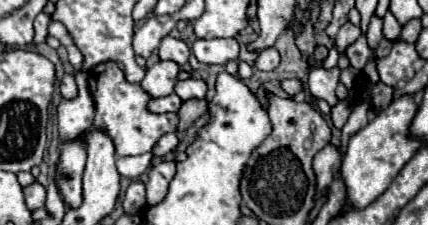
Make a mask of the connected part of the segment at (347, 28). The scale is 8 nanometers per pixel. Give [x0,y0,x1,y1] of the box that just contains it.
[335,22,361,52]

